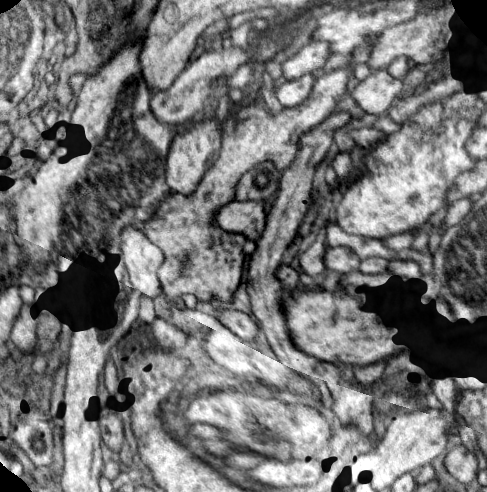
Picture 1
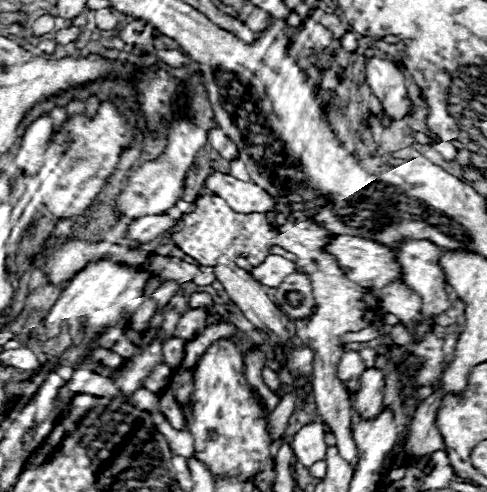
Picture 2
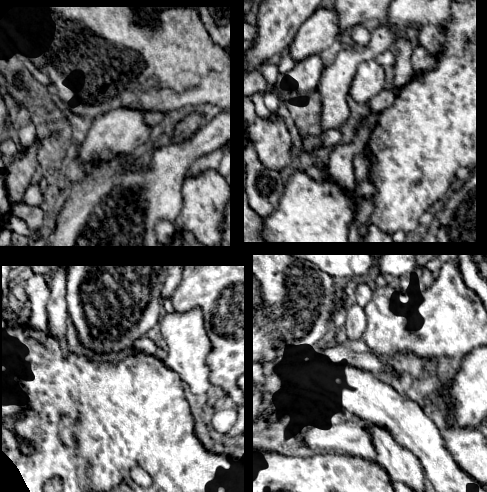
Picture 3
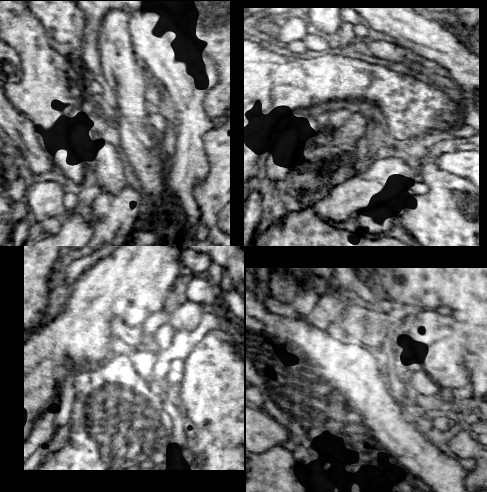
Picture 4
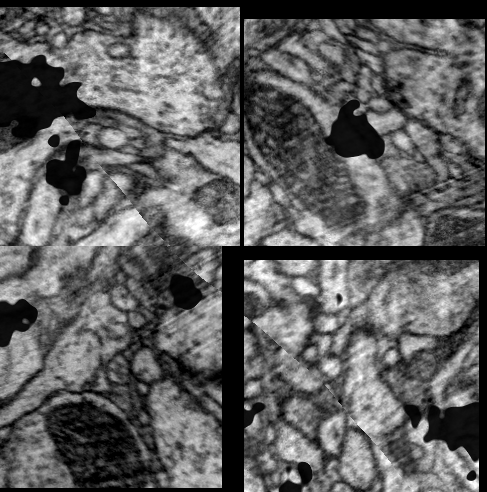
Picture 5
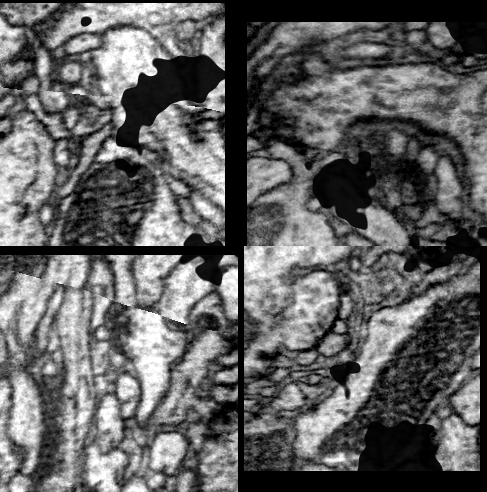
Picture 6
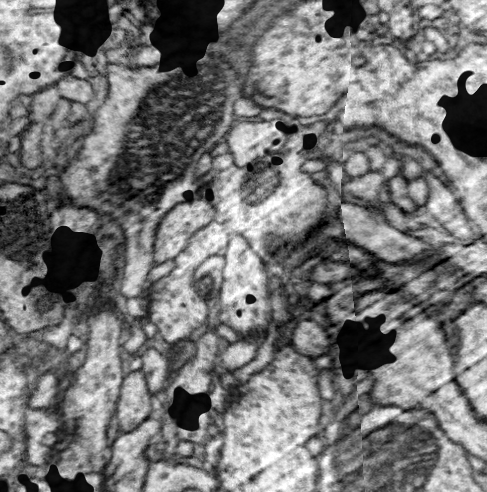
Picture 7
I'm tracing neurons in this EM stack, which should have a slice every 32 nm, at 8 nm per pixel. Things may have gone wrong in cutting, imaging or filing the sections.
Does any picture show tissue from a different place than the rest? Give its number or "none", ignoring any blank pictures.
none

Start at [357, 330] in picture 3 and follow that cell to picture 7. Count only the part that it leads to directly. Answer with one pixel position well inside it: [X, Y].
[329, 273]

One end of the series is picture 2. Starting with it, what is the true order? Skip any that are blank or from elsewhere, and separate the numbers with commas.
2, 1, 4, 6, 7, 5, 3

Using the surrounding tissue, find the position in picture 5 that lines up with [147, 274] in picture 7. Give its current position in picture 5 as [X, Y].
[323, 289]

